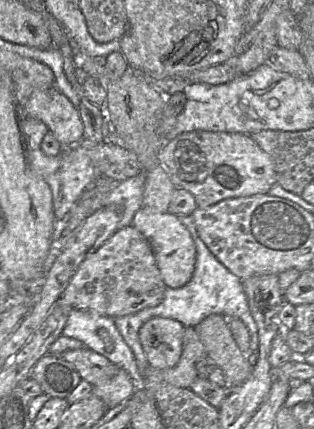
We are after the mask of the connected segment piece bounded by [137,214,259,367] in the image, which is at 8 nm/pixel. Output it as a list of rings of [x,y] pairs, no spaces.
[[[175,214],[178,219],[186,226],[188,231],[190,232],[196,246],[196,263],[195,269],[192,275],[191,280],[180,288],[170,288],[166,287],[164,292],[164,298],[160,304],[154,307],[145,308],[137,313],[141,313],[146,309],[155,309],[155,316],[161,316],[165,318],[172,318],[186,326],[196,326],[199,324],[205,317],[210,314],[221,314],[225,317],[235,317],[239,318],[246,325],[249,336],[250,336],[250,350],[248,354],[246,354],[248,361],[254,367],[258,357],[259,357],[259,346],[258,346],[258,330],[257,325],[255,323],[254,318],[249,309],[248,300],[246,294],[243,289],[242,280],[233,274],[230,270],[228,270],[208,249],[207,245],[200,238],[196,226],[194,218],[191,215],[185,214]]]

